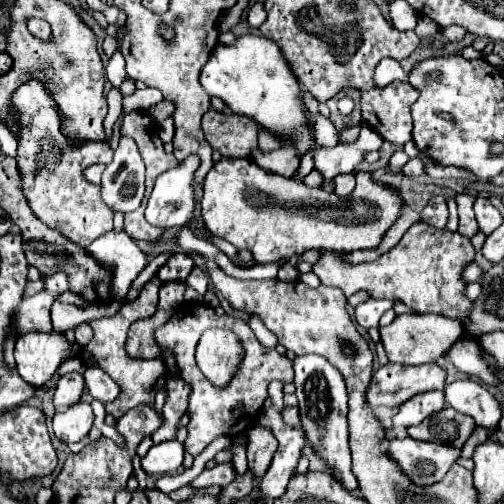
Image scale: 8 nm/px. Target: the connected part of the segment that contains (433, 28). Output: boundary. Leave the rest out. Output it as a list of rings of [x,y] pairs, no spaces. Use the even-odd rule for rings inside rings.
[[[419,17],[415,33],[419,37],[435,37],[439,33],[439,29],[437,29],[437,25],[433,25],[433,21],[429,21],[429,17]]]

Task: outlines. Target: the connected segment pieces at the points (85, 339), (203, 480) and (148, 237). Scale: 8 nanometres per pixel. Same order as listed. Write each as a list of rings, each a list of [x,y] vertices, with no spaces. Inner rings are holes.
[[[81,323],[75,327],[75,341],[79,347],[85,347],[91,341],[91,337],[93,337],[93,331],[91,331],[89,323]]]
[[[217,463],[213,469],[205,469],[199,477],[195,477],[189,485],[193,489],[201,489],[201,487],[211,487],[211,485],[219,485],[225,487],[233,481],[235,471],[233,471],[233,463]]]
[[[133,211],[125,215],[125,233],[129,233],[137,241],[155,241],[161,237],[161,233],[143,233],[143,211]]]

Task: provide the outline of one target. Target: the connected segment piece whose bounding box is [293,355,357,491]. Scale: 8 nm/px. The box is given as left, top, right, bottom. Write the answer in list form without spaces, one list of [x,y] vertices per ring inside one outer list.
[[[299,355],[295,357],[295,395],[299,399],[299,417],[305,437],[327,467],[333,477],[347,489],[357,489],[357,477],[353,475],[351,451],[349,451],[349,429],[347,429],[347,389],[341,373],[321,355]]]

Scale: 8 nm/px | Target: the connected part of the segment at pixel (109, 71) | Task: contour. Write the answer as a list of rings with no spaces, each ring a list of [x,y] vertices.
[[[119,49],[115,51],[115,55],[112,55],[106,68],[106,76],[112,86],[120,86],[121,83],[126,79],[127,76],[125,70],[125,59]]]

